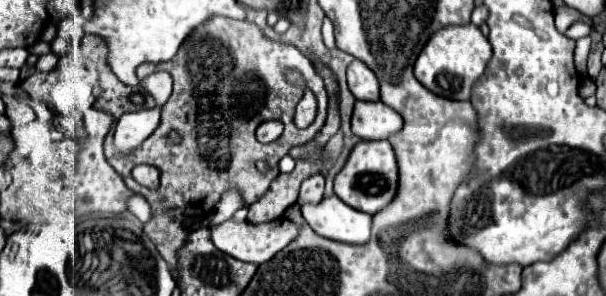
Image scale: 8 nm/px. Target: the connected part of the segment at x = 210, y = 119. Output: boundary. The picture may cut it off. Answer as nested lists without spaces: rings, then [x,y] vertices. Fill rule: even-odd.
[[[213,16],[213,18],[209,18],[209,22],[203,22],[201,26],[197,26],[197,30],[193,30],[193,34],[189,34],[189,38],[185,38],[185,42],[181,44],[181,50],[169,62],[141,64],[137,68],[137,78],[143,80],[151,72],[169,72],[171,78],[173,78],[173,94],[169,96],[167,104],[161,106],[161,122],[159,122],[157,130],[133,154],[129,154],[129,156],[117,156],[115,154],[115,148],[113,148],[113,132],[115,130],[113,128],[109,130],[109,134],[105,138],[105,155],[104,149],[101,148],[101,142],[93,142],[89,146],[87,146],[86,142],[85,148],[81,149],[79,142],[71,138],[71,146],[77,150],[77,156],[79,156],[79,152],[103,152],[103,156],[107,156],[107,162],[123,176],[127,188],[131,188],[135,194],[141,194],[141,196],[147,198],[147,202],[153,208],[153,218],[151,218],[149,224],[145,224],[145,234],[153,240],[159,254],[167,260],[167,264],[171,268],[171,274],[177,280],[177,270],[175,270],[177,250],[185,244],[187,234],[189,234],[189,230],[185,230],[183,226],[189,224],[189,222],[199,220],[199,218],[209,216],[215,210],[215,204],[219,202],[223,190],[237,188],[245,198],[245,206],[253,204],[261,194],[265,194],[271,180],[279,174],[277,162],[285,154],[289,154],[289,150],[293,146],[307,144],[317,134],[317,130],[321,130],[321,126],[325,124],[325,118],[327,118],[327,92],[325,92],[323,80],[315,72],[311,60],[307,56],[303,56],[295,46],[267,40],[255,24],[245,22],[245,20],[225,18],[225,16]],[[289,68],[297,68],[303,74],[309,90],[317,98],[317,116],[315,116],[313,124],[309,124],[303,130],[299,130],[293,124],[295,106],[303,98],[303,90],[291,86],[285,80],[283,72],[289,70]],[[265,120],[281,120],[285,124],[283,134],[271,144],[261,144],[255,138],[255,128]],[[171,130],[177,130],[181,134],[179,144],[167,144],[167,136],[169,136]],[[255,160],[267,162],[267,166],[271,170],[259,172],[255,168]],[[137,164],[149,164],[149,166],[155,166],[159,170],[161,176],[159,176],[159,188],[157,190],[149,190],[149,188],[137,184],[131,178],[131,168],[137,166]]]

